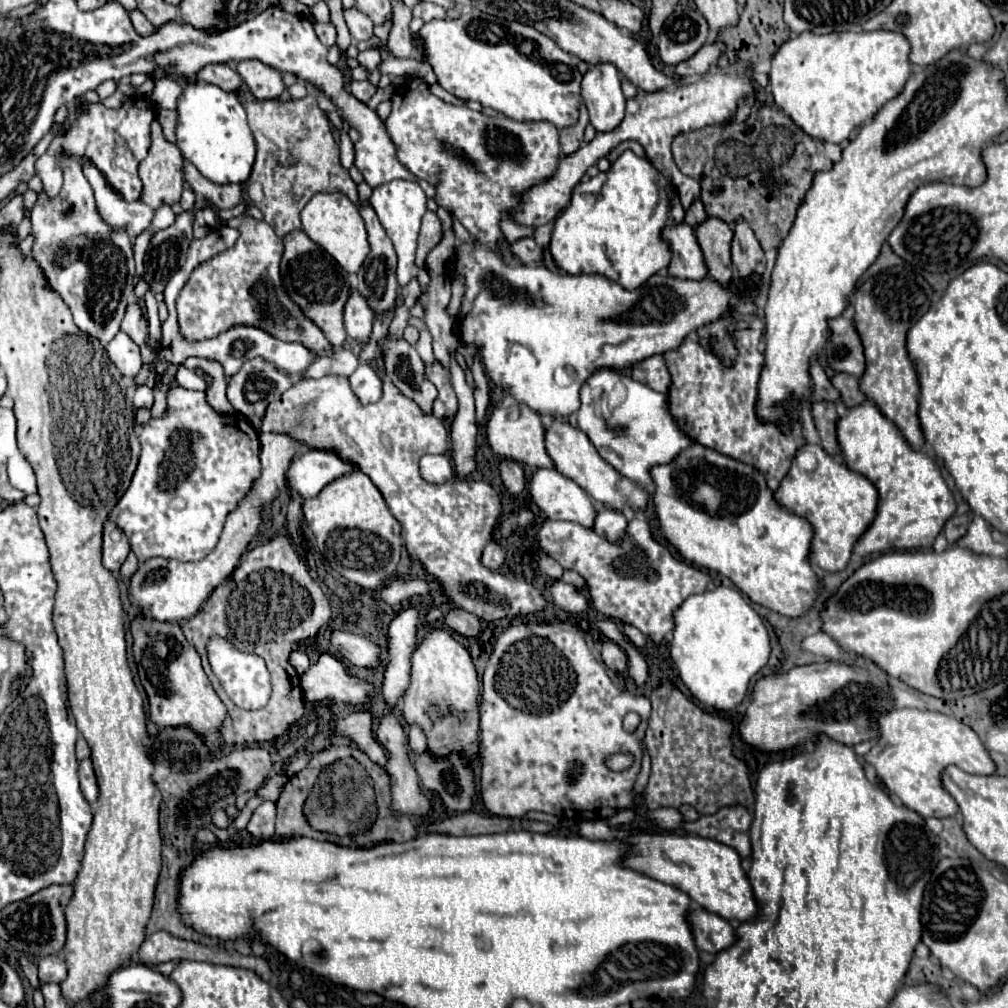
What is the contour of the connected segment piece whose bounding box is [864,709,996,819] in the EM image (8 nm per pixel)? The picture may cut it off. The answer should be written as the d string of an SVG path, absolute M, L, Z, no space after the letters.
M894 709L882 715L878 725L878 747L874 747L864 759L876 767L878 777L888 791L898 795L906 807L918 811L922 817L944 819L954 817L960 811L954 797L942 785L942 773L948 765L958 765L960 769L968 769L968 773L976 775L996 773L996 765L976 731L954 717L936 711Z

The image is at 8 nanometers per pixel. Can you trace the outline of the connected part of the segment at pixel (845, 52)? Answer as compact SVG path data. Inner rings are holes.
M804 31L788 39L772 59L770 71L770 87L776 105L786 111L798 127L802 127L810 137L842 143L850 137L856 127L862 127L868 119L872 119L878 109L900 95L908 77L910 77L910 43L902 33L896 31L860 31L860 33L830 33L830 35L814 35Z

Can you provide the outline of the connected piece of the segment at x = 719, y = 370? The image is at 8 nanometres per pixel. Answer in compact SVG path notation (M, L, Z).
M738 331L738 359L730 369L722 367L716 355L710 355L710 351L698 347L694 337L686 337L678 349L664 353L668 371L672 375L668 395L674 419L692 441L756 467L764 473L768 487L778 489L794 461L796 451L804 445L804 439L800 423L792 423L788 433L784 433L780 425L762 423L756 417L758 379L764 363L764 355L756 347L760 337L762 331Z

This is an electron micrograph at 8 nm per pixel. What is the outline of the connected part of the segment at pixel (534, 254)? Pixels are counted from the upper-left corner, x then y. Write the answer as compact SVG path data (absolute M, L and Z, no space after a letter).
M518 239L512 243L512 253L522 259L522 263L538 263L542 261L542 247L534 239Z

